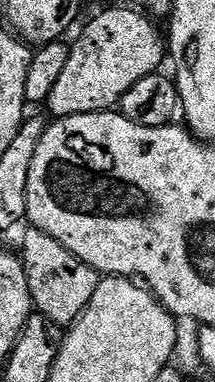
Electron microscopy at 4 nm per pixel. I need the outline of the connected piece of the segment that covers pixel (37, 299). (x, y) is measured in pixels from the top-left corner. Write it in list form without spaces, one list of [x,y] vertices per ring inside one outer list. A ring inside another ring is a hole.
[[[28,228],[26,232],[21,260],[29,279],[31,304],[38,316],[46,319],[52,326],[70,327],[82,315],[85,307],[89,307],[89,299],[93,299],[93,291],[97,291],[101,275],[93,267],[81,263],[77,255],[65,251],[65,247],[57,243],[57,239],[45,235],[40,229]]]

